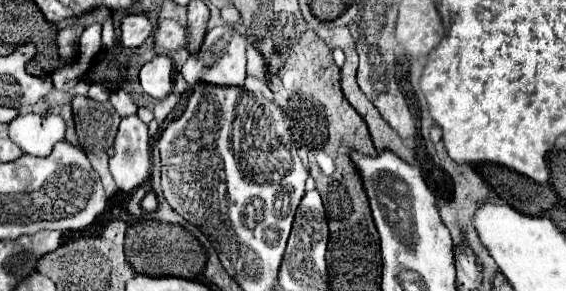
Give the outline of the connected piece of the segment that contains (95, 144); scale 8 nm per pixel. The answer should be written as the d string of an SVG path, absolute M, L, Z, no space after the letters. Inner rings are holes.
M75 95L73 97L73 119L75 119L75 129L77 129L77 137L79 137L79 147L85 151L85 155L89 157L93 169L99 173L101 177L101 183L105 187L105 193L107 195L115 195L117 191L117 185L109 173L109 167L107 167L107 149L113 145L113 139L115 139L115 133L117 133L117 127L119 127L119 113L113 109L113 105L109 101L93 101L89 97L83 97L83 95Z

